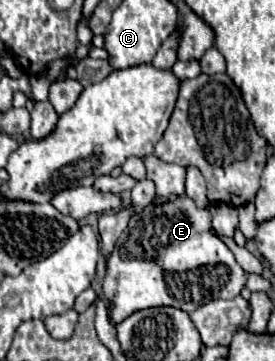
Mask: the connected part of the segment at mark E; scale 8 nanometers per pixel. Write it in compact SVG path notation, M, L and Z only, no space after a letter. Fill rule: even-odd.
M170 197L166 205L146 205L140 213L134 213L128 227L122 231L114 251L106 261L106 275L102 281L102 291L112 307L112 321L120 323L132 313L148 307L178 307L192 313L204 303L214 299L234 299L244 283L246 271L236 263L232 251L210 233L210 211L198 209L188 197Z

